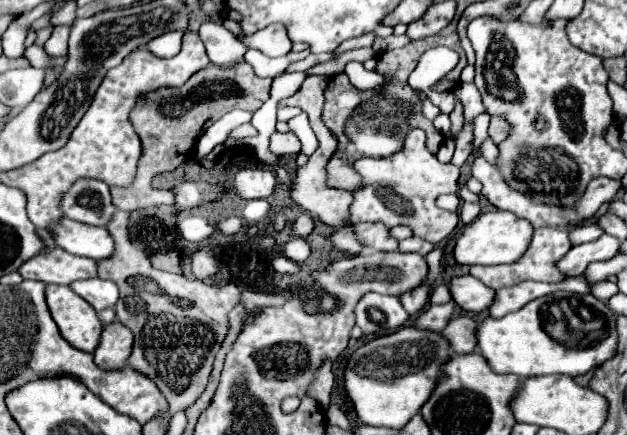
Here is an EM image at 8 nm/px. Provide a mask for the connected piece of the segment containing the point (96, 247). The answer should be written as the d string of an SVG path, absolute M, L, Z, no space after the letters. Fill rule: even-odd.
M64 218L54 228L54 242L74 256L106 260L114 256L114 238L106 228L90 228Z

